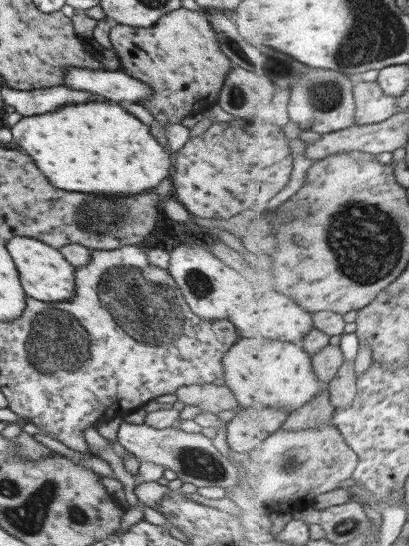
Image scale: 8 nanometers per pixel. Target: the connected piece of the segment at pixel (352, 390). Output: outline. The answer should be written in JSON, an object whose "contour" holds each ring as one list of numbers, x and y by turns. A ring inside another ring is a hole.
{"contour":[[354,360,345,361,336,377,327,383,331,402,336,409,346,409,346,407,350,409,354,399,356,399,358,388,356,371,354,369,356,369]]}

